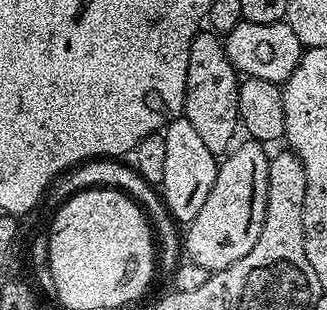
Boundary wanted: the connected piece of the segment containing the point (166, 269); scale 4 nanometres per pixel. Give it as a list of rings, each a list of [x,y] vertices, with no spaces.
[[[94,159],[84,162],[75,168],[66,172],[61,179],[63,183],[64,195],[57,196],[56,206],[62,206],[66,202],[66,198],[73,197],[75,193],[81,193],[85,189],[96,189],[104,187],[107,189],[117,189],[121,193],[126,193],[134,203],[141,206],[141,210],[145,212],[149,218],[149,223],[153,231],[153,239],[155,242],[155,269],[158,274],[161,273],[165,279],[172,278],[177,266],[183,260],[183,233],[179,228],[177,220],[169,214],[169,209],[165,205],[165,198],[154,186],[146,183],[132,164],[126,163],[121,159]]]

